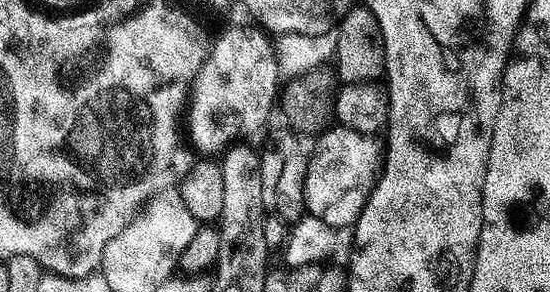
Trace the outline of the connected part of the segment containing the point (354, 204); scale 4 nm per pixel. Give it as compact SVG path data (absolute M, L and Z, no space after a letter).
M335 124L333 127L317 134L316 141L318 141L318 146L315 147L314 153L309 154L308 164L306 166L306 213L309 216L315 217L316 219L324 219L324 223L328 223L333 229L337 229L339 231L345 230L344 227L353 227L355 223L358 221L359 215L362 213L362 209L368 203L368 199L372 195L372 191L376 187L376 183L378 182L378 178L382 171L382 162L384 160L384 145L381 140L377 136L361 133L360 131L352 131L348 127L344 127L343 125Z

